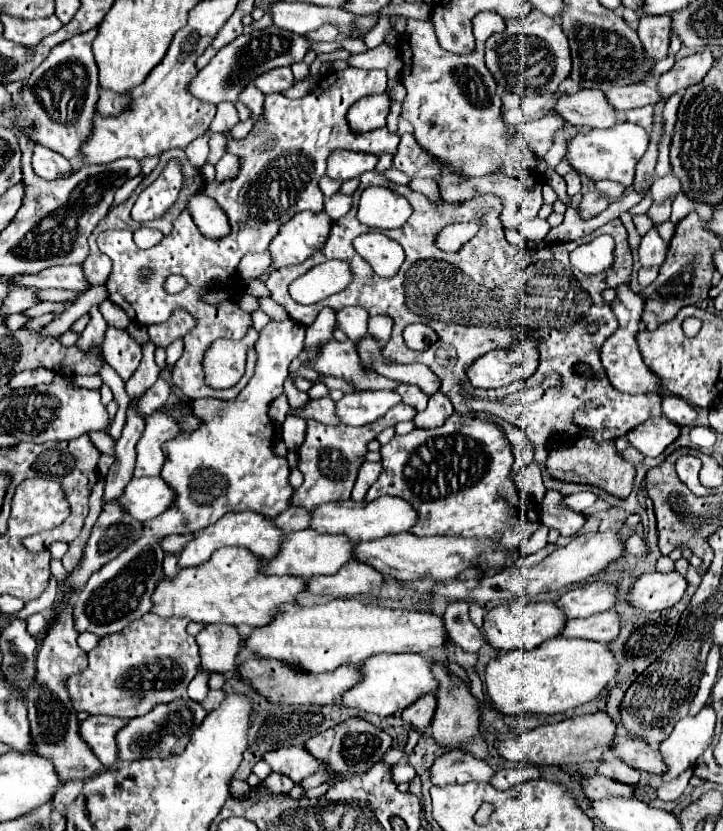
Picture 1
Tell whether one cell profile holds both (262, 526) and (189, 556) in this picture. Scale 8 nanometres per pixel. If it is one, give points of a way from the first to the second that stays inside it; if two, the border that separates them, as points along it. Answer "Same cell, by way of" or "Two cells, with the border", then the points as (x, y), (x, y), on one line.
Same cell, by way of (202, 551)

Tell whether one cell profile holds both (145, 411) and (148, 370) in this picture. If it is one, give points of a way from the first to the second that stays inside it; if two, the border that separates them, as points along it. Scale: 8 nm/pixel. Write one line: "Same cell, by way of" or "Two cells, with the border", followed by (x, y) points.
Two cells, with the border (136, 400), (142, 397), (160, 378)

